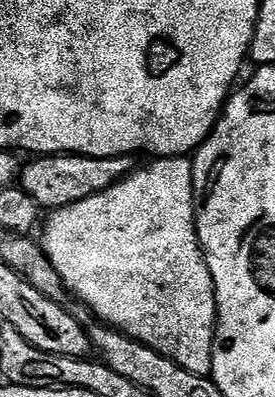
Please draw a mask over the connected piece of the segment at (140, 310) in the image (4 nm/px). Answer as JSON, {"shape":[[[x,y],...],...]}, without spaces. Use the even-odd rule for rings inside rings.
{"shape":[[[189,156],[160,157],[149,163],[143,169],[135,168],[133,173],[108,187],[108,191],[100,191],[100,195],[53,210],[47,216],[50,218],[40,244],[58,280],[98,316],[95,318],[99,322],[155,349],[161,357],[172,359],[196,375],[210,377],[218,304],[212,271],[208,271],[198,241],[194,163]]]}

